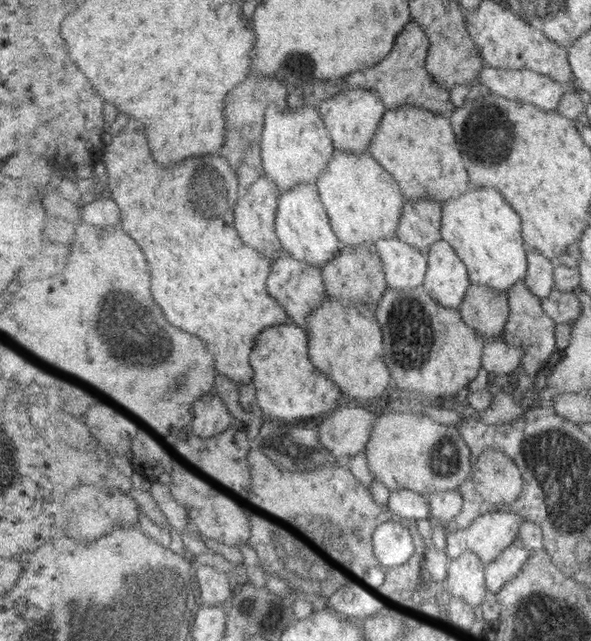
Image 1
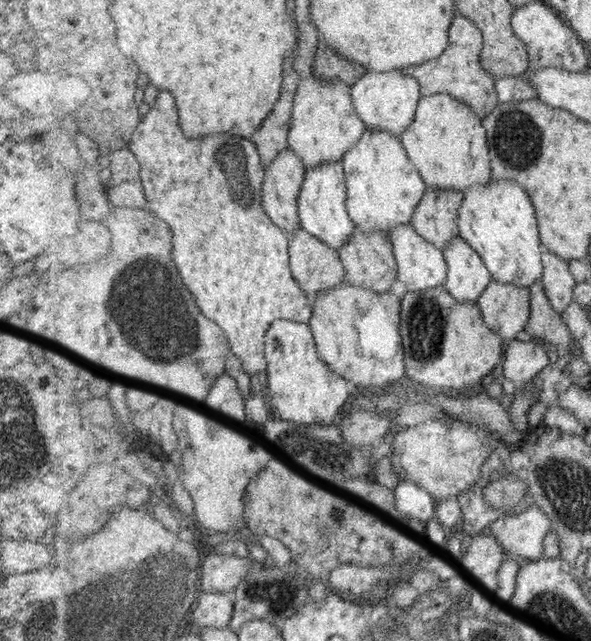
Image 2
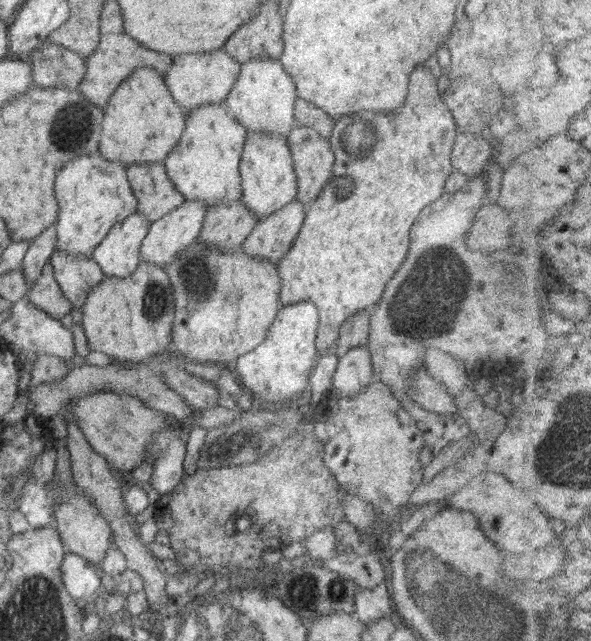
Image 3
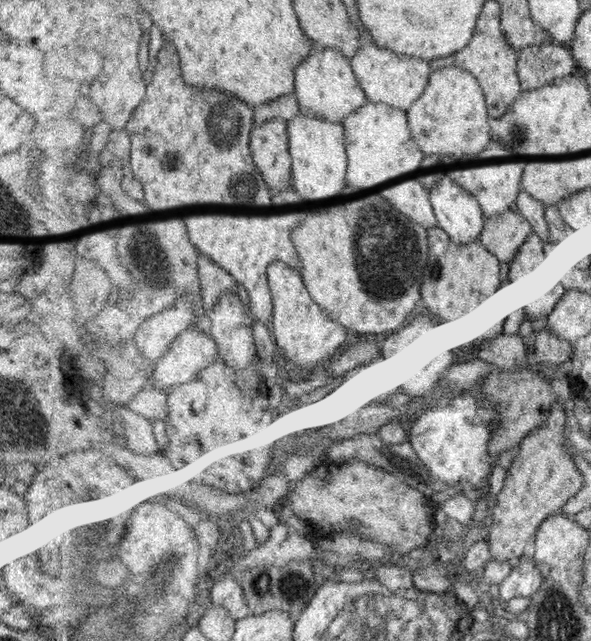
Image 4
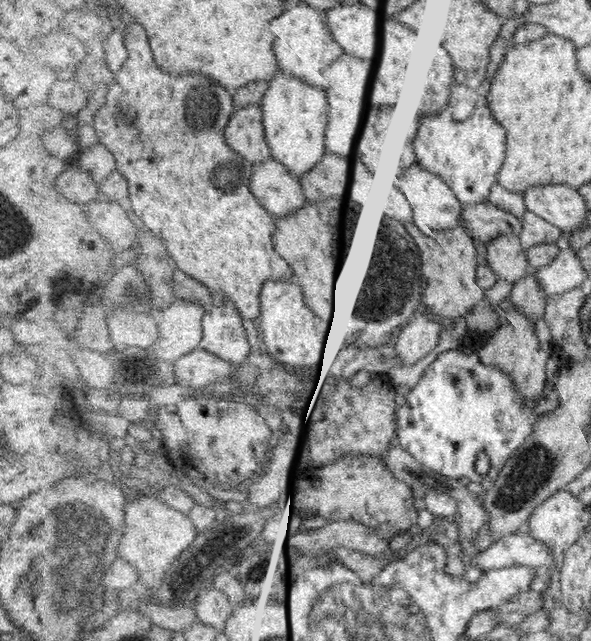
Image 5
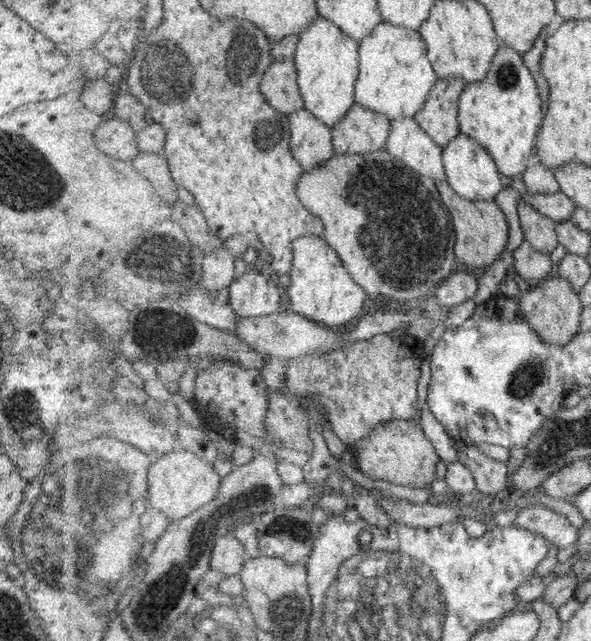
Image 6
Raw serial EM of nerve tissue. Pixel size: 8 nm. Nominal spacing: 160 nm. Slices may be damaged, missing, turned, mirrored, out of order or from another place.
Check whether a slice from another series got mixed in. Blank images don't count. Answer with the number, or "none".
none

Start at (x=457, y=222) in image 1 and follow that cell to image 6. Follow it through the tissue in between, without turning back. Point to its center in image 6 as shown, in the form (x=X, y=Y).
(x=504, y=112)

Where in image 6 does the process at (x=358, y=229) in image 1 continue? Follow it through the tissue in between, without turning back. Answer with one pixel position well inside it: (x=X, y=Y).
(x=396, y=75)

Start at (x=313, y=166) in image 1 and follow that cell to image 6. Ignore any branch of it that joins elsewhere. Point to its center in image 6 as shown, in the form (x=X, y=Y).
(x=353, y=5)

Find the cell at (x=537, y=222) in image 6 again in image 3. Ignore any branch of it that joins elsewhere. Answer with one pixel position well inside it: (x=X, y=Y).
(x=43, y=294)

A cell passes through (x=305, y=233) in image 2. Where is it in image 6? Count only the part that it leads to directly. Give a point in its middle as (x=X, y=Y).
(x=312, y=140)

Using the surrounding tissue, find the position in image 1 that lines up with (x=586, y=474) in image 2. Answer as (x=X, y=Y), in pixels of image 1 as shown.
(x=574, y=461)

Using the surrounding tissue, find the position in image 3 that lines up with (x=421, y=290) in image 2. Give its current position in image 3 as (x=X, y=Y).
(x=164, y=280)

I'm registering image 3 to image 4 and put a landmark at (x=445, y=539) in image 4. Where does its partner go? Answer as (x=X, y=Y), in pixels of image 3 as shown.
(x=149, y=535)

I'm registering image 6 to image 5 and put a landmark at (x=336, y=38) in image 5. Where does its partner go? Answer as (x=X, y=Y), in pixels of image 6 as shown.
(x=377, y=22)

